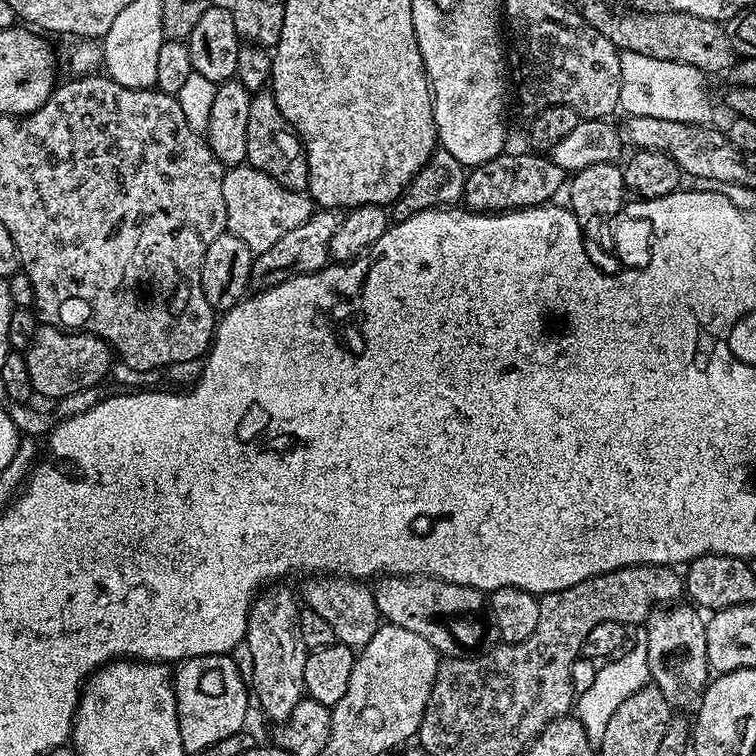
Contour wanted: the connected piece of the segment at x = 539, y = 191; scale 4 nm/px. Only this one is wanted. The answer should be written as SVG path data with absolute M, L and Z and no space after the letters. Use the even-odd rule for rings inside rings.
M527 150L521 156L508 156L509 154L501 154L496 157L496 159L486 162L485 164L479 164L477 168L471 169L468 172L468 181L464 183L464 194L462 197L463 207L473 211L473 212L507 212L509 210L515 210L517 208L537 208L540 204L547 204L549 202L555 201L557 199L556 195L561 195L562 189L566 184L566 174L562 170L562 166L558 166L552 161L547 155L537 154L535 151Z

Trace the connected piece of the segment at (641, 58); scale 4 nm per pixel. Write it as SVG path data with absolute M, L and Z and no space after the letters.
M624 50L620 52L620 69L622 86L620 87L620 108L628 116L645 116L646 118L666 118L670 122L687 124L708 124L712 116L712 104L704 93L705 77L697 68L688 68L685 64L662 62L658 58L646 58L646 54L634 54Z

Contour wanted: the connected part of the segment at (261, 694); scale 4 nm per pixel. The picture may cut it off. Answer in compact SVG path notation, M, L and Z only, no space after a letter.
M284 586L269 587L253 603L252 611L248 613L246 637L254 664L250 688L254 693L255 703L256 700L260 703L261 710L272 722L282 722L290 718L294 706L298 706L298 702L305 699L304 675L306 658L310 651L306 642L302 642L301 601L297 593L295 596L290 589L280 587Z

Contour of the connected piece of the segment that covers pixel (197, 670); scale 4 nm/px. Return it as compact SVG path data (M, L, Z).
M231 655L190 658L177 668L180 669L174 672L176 709L185 753L206 750L206 746L214 746L214 742L222 742L222 738L230 738L230 734L245 727L250 688L240 677L238 666L232 661Z

